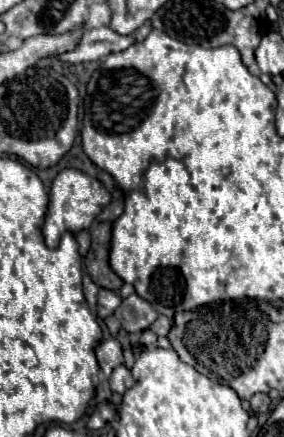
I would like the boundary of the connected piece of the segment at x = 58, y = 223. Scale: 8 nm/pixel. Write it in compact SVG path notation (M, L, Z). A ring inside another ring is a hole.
M66 168L62 170L50 188L50 204L48 204L48 212L46 218L42 222L42 236L46 240L48 248L56 248L58 238L64 232L80 232L82 228L88 228L92 224L92 220L96 218L96 214L110 202L110 194L106 192L106 188L90 174L76 170L76 168Z

